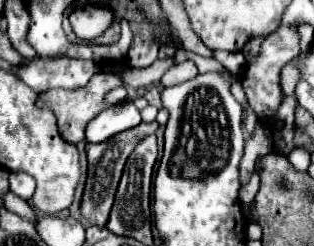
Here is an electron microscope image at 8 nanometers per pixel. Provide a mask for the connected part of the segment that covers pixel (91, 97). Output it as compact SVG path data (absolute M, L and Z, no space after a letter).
M97 73L91 77L91 81L85 85L85 87L79 87L79 89L51 89L47 91L47 95L41 97L43 105L51 105L51 109L55 111L57 115L57 121L59 121L59 133L65 141L69 143L79 143L83 141L83 133L85 133L85 127L87 123L99 113L103 111L103 97L109 89L115 89L119 85L119 79L111 73Z

